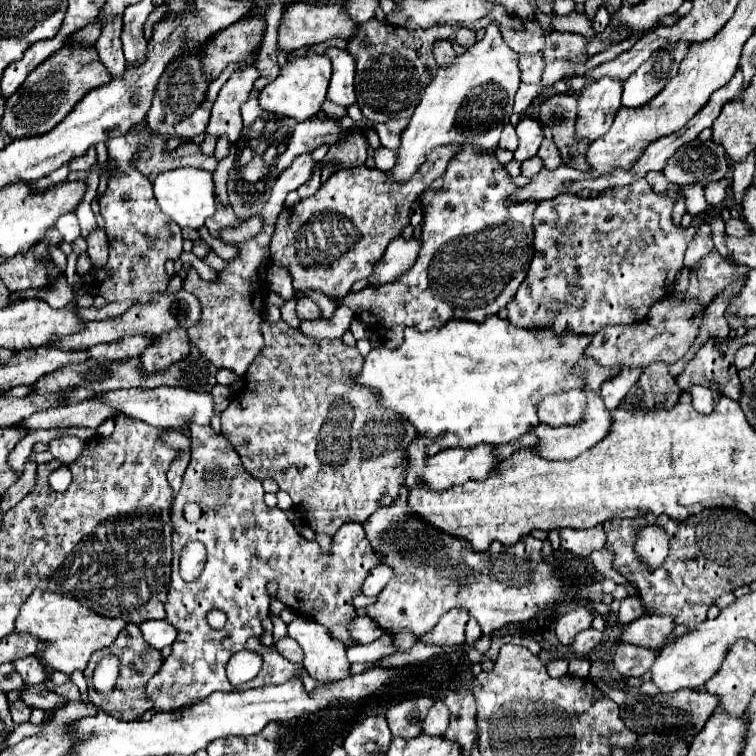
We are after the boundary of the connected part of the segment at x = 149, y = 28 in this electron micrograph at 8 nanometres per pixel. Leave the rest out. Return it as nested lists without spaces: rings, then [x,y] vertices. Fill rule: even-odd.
[[[159,6],[152,11],[144,26],[144,35],[147,40],[152,37],[154,24],[158,23],[167,11],[168,6]]]

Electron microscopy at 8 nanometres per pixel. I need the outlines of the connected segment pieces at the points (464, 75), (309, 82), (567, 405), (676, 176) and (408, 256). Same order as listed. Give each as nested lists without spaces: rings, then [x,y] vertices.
[[[488,24],[480,42],[468,48],[456,58],[452,70],[438,70],[436,78],[424,90],[408,126],[402,130],[400,148],[396,150],[396,164],[388,172],[392,174],[390,186],[402,186],[426,160],[426,154],[444,144],[480,144],[494,150],[500,140],[502,128],[510,122],[514,94],[520,84],[518,54],[508,48],[498,24]]]
[[[308,54],[306,58],[296,58],[294,62],[288,62],[280,70],[276,80],[272,80],[260,92],[258,102],[260,102],[262,110],[266,110],[266,112],[288,116],[288,118],[294,118],[296,122],[304,122],[308,118],[314,118],[318,114],[322,102],[326,100],[330,74],[332,74],[332,66],[330,66],[330,60],[326,56]]]
[[[566,390],[544,398],[538,406],[540,422],[558,428],[564,424],[576,424],[584,416],[584,390]]]
[[[692,140],[684,146],[680,146],[676,150],[674,156],[670,156],[666,160],[666,166],[664,166],[664,176],[668,178],[668,182],[674,182],[674,184],[710,184],[714,180],[720,180],[720,178],[726,178],[728,174],[728,168],[730,168],[730,156],[726,154],[726,150],[716,144],[714,140]]]
[[[398,236],[388,244],[384,256],[374,264],[374,270],[366,280],[370,282],[370,286],[396,280],[414,264],[416,254],[418,254],[418,240],[416,238],[404,240]]]

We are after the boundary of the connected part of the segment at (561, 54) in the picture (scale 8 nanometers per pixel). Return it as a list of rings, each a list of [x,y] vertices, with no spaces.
[[[552,32],[546,36],[546,46],[542,50],[544,62],[550,64],[550,58],[564,58],[564,60],[576,60],[580,52],[584,52],[584,36],[582,34],[570,34],[570,32]]]

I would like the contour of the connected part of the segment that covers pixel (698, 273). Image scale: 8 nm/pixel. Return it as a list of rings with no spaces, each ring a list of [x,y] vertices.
[[[716,250],[710,252],[708,256],[700,258],[692,268],[690,268],[690,286],[684,296],[686,302],[696,300],[700,306],[708,306],[712,298],[722,292],[732,280],[738,276],[746,276],[748,268],[742,266],[740,270],[730,266]]]

